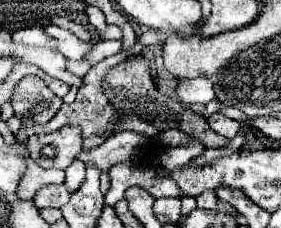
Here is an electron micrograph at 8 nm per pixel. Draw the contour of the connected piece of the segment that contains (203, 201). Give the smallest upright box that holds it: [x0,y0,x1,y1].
[196,192,236,212]

